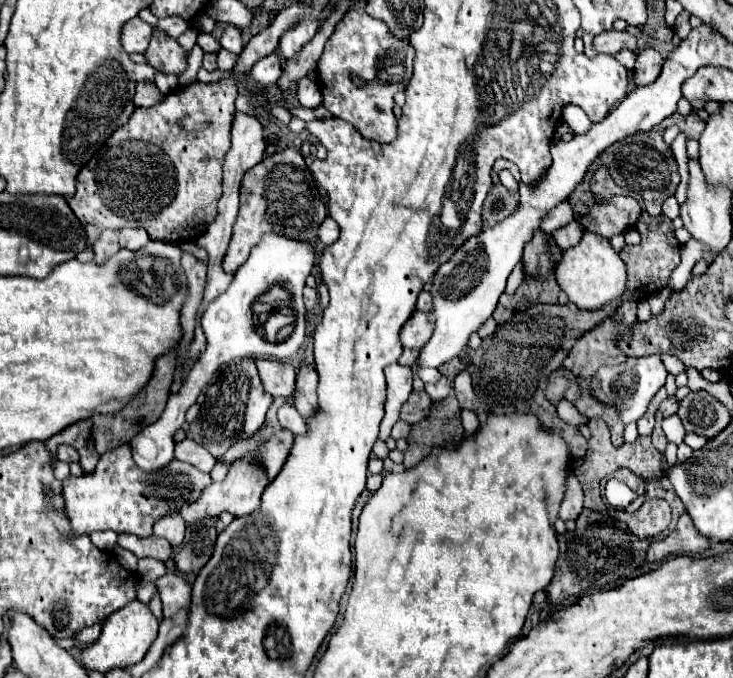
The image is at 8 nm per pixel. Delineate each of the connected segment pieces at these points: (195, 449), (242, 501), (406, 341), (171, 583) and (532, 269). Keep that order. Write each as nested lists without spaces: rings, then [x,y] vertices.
[[[189,438],[175,444],[175,458],[181,462],[193,464],[201,472],[211,472],[215,466],[215,458],[211,456],[211,452],[207,452],[201,444],[197,444]]]
[[[255,458],[235,460],[235,462],[231,462],[225,480],[209,484],[201,492],[199,500],[195,500],[193,504],[185,504],[181,508],[181,516],[185,518],[185,522],[191,522],[191,524],[197,522],[197,520],[201,520],[201,518],[205,518],[205,516],[219,516],[221,512],[231,512],[233,516],[247,516],[255,508],[259,508],[261,494],[267,488],[267,484],[269,484],[267,472],[265,472],[265,468]]]
[[[413,312],[411,318],[401,328],[401,344],[405,348],[423,348],[431,338],[435,328],[435,318],[431,312]]]
[[[165,574],[157,580],[159,596],[163,602],[163,618],[173,618],[179,610],[191,604],[191,586],[177,574]]]
[[[543,230],[535,232],[531,242],[527,242],[521,258],[525,278],[543,282],[543,278],[547,278],[549,274],[555,274],[555,266],[561,256],[563,256],[563,250],[555,244],[551,234],[545,234]]]

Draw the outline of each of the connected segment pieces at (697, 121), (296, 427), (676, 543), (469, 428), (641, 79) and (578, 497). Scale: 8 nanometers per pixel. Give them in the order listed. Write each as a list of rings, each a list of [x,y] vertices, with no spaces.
[[[675,112],[675,114],[673,114],[673,124],[677,124],[687,138],[693,138],[693,134],[701,134],[703,128],[705,128],[705,122],[703,122],[695,112],[687,114],[685,118]]]
[[[285,404],[281,410],[279,410],[279,422],[283,428],[291,430],[295,436],[303,436],[307,434],[307,420],[303,420],[303,416],[295,410],[295,406],[291,404]]]
[[[683,514],[677,522],[677,528],[669,536],[665,536],[661,542],[653,542],[649,546],[647,562],[659,562],[659,560],[665,560],[667,556],[675,556],[675,554],[693,556],[693,554],[703,552],[707,546],[709,546],[709,540],[703,538],[701,534],[697,534],[689,514]]]
[[[462,409],[461,422],[464,428],[465,438],[472,436],[479,428],[478,417],[473,411]]]
[[[655,48],[641,50],[637,54],[637,64],[635,64],[635,84],[645,86],[645,84],[655,82],[657,76],[661,74],[663,62],[665,62],[665,58]]]
[[[569,472],[565,496],[563,496],[561,510],[559,510],[559,518],[561,518],[561,520],[577,518],[581,510],[583,510],[583,488],[579,486],[579,480],[575,478],[575,474]]]

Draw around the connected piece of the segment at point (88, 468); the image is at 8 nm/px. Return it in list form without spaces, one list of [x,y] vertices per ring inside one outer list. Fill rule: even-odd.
[[[83,440],[83,452],[79,450],[79,454],[81,454],[81,468],[83,468],[83,472],[85,474],[91,474],[93,470],[95,470],[95,466],[97,466],[97,460],[99,460],[99,454],[97,454],[97,450],[95,450],[95,446],[93,444],[89,444],[89,448],[85,446],[85,440]],[[87,448],[87,450],[85,450]]]

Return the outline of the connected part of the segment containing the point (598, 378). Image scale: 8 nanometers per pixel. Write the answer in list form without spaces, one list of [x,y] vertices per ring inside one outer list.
[[[657,354],[641,356],[641,358],[627,358],[619,366],[603,366],[595,374],[595,378],[589,380],[589,392],[597,402],[615,408],[621,422],[627,426],[645,416],[649,402],[653,400],[657,390],[663,388],[665,376],[667,376],[667,370]]]

